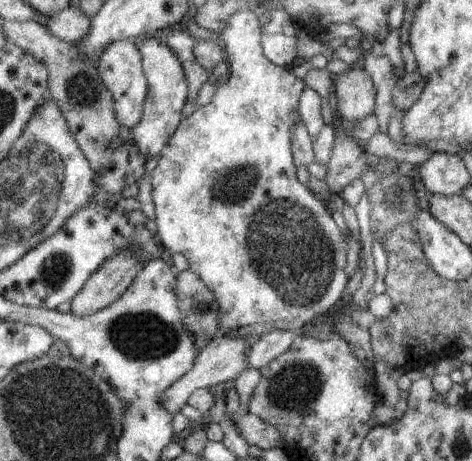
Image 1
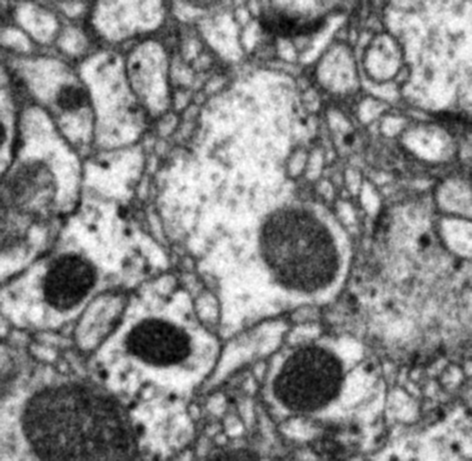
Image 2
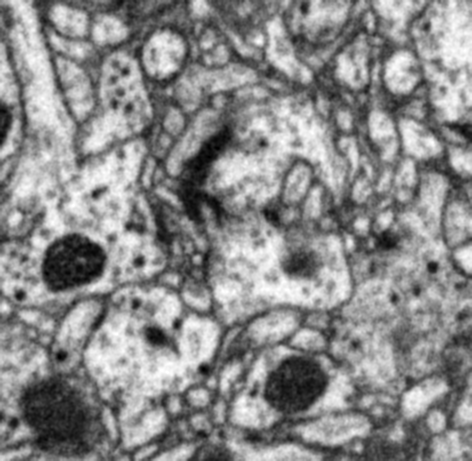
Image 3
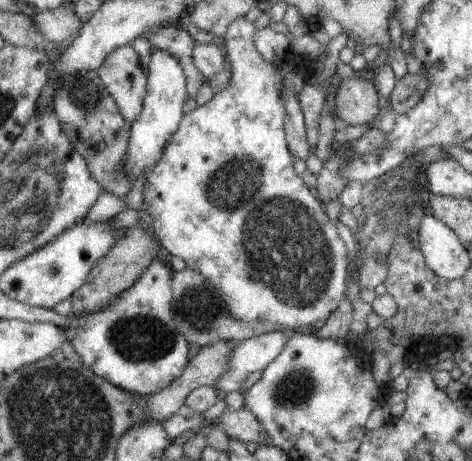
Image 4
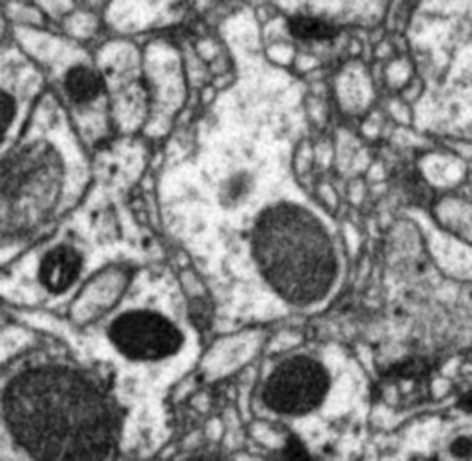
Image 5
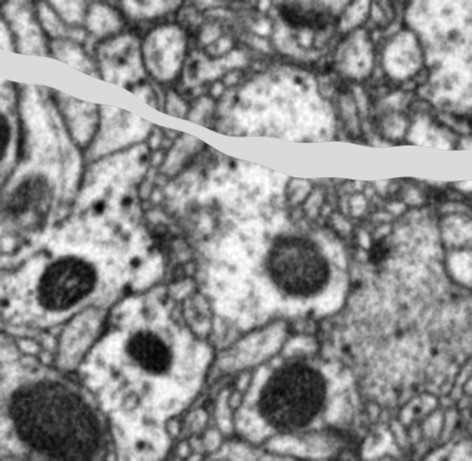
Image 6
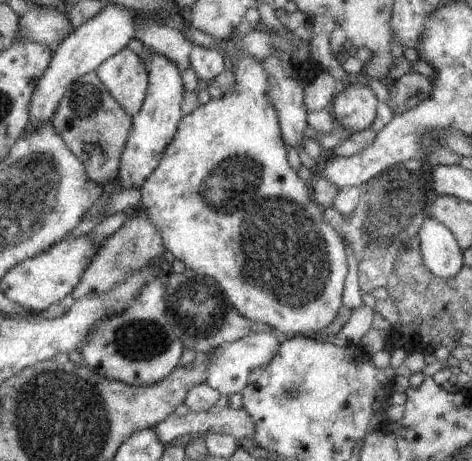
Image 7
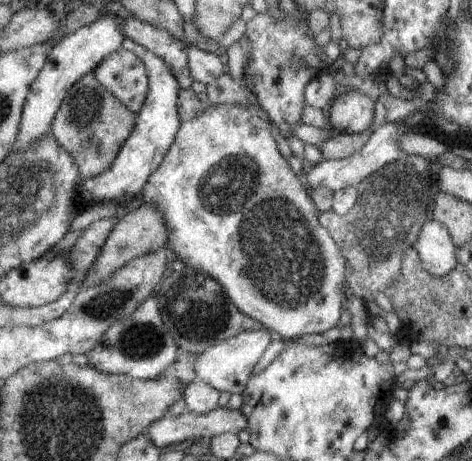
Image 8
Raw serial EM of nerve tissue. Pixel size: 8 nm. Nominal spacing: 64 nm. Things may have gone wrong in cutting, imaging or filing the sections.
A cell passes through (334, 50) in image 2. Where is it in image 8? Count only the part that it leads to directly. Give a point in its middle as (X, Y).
(352, 113)

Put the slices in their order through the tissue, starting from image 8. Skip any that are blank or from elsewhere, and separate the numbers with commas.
8, 7, 4, 1, 5, 2, 6, 3

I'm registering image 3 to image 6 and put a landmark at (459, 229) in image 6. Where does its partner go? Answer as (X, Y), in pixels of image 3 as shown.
(461, 219)

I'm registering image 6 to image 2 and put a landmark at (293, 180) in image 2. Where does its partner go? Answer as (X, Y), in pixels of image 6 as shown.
(295, 199)

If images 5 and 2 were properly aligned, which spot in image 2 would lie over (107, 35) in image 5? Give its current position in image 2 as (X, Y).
(89, 48)

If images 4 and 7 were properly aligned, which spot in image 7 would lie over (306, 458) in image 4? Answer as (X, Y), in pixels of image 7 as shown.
(306, 458)

